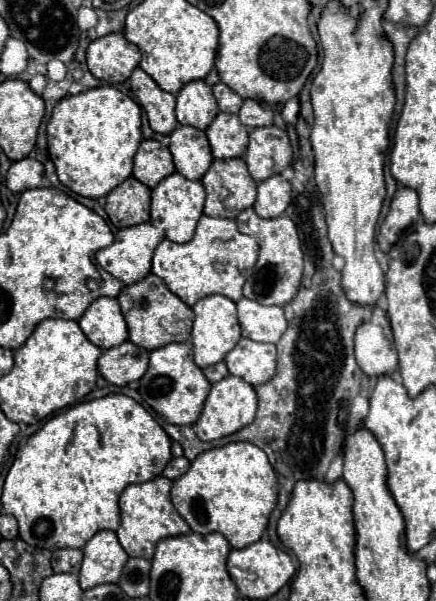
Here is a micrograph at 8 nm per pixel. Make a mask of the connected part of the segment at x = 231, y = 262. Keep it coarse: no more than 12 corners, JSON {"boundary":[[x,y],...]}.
{"boundary":[[207,217],[163,239],[151,271],[189,307],[243,297],[257,239]]}

